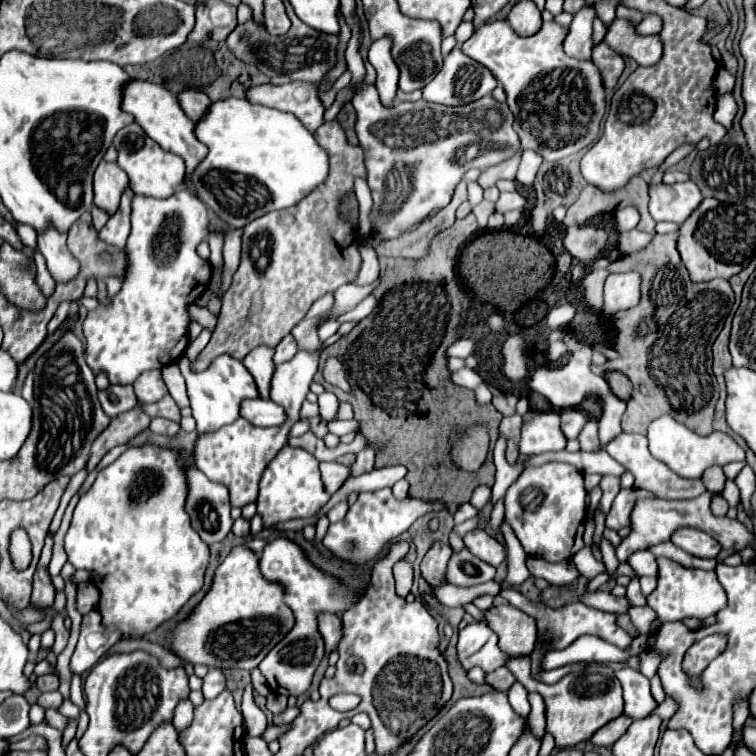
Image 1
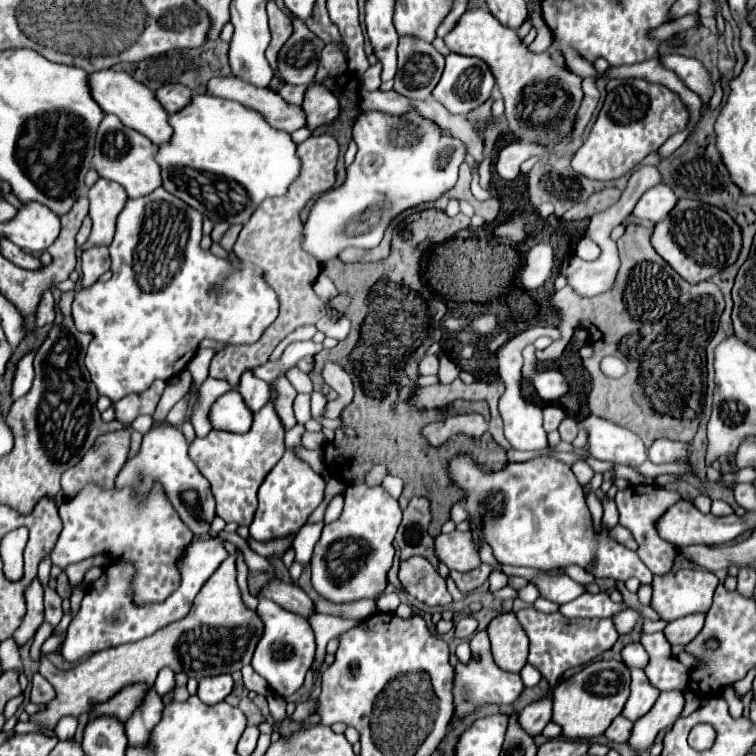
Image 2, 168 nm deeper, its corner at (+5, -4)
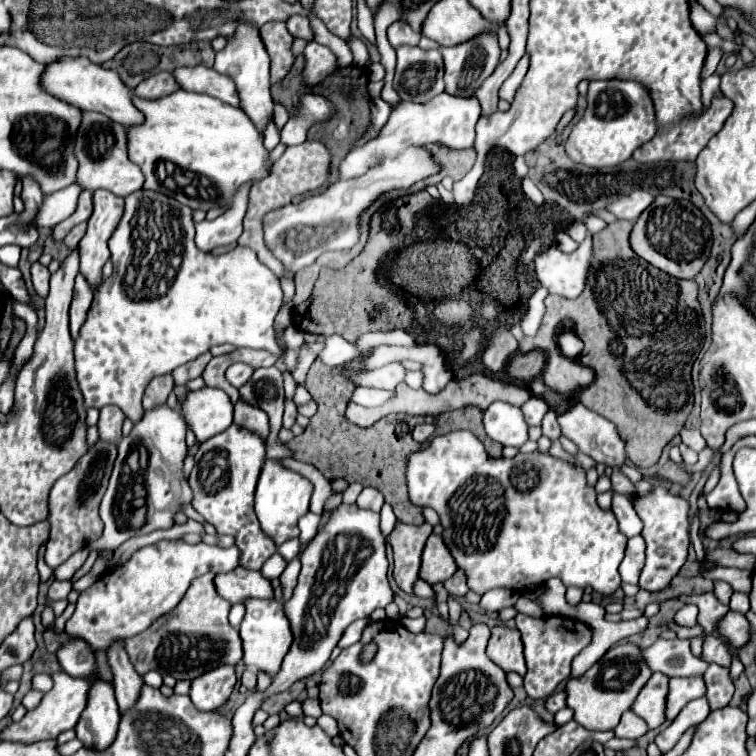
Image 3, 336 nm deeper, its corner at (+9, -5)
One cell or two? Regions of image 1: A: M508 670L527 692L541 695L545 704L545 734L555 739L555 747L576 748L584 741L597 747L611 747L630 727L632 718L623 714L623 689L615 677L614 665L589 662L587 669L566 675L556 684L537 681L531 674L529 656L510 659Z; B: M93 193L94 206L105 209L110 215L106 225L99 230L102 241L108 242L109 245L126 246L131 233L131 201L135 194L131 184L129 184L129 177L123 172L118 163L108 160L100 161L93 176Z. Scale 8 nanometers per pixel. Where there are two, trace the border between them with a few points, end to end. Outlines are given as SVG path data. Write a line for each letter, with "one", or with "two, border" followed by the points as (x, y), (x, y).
A: two, border (622, 714), (602, 725), (589, 740)
B: two, border (128, 183), (123, 188), (118, 206), (111, 216)

